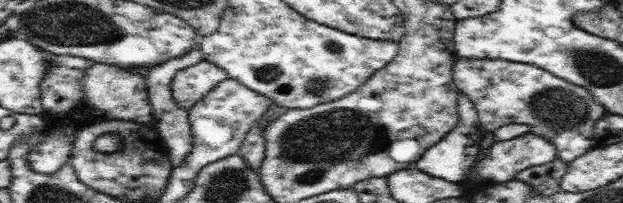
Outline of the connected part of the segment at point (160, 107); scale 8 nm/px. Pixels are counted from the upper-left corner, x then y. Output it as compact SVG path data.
M198 38L196 44L189 53L181 58L174 58L161 65L150 67L149 76L146 78L148 96L151 105L153 105L153 115L155 117L154 128L157 129L159 135L162 137L162 141L168 147L170 158L174 166L184 163L186 157L192 152L193 138L191 124L188 118L188 110L177 105L177 102L173 99L170 85L177 71L200 62L201 56L202 54Z

